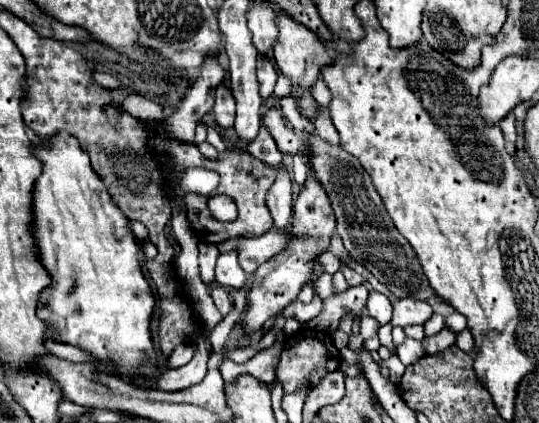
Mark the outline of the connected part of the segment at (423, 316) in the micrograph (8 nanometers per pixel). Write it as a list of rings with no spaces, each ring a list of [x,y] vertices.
[[[412,297],[398,299],[394,303],[394,315],[392,315],[392,325],[396,327],[406,327],[406,325],[424,325],[426,319],[432,317],[432,307],[426,301],[418,301]]]

